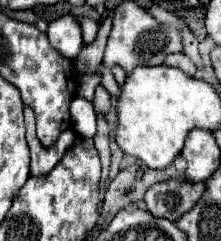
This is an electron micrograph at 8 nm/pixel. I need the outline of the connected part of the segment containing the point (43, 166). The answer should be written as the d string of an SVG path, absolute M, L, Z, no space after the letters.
M24 104L24 122L26 122L26 140L30 146L30 174L32 176L48 174L64 156L64 152L70 148L76 134L72 130L66 130L62 132L62 138L56 140L56 144L52 144L50 148L42 148L34 130L34 112L26 104Z

